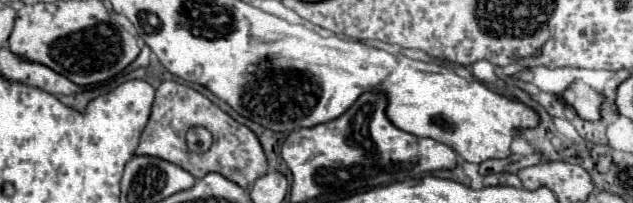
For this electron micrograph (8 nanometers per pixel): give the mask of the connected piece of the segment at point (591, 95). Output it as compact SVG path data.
M573 84L561 94L561 98L567 104L571 104L583 120L599 120L599 106L603 102L603 96L597 94L595 90Z

